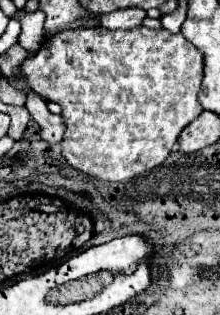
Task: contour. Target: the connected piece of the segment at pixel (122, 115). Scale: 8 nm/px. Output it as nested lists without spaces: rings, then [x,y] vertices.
[[[145,26],[133,28],[131,32],[123,32],[123,30],[107,30],[107,28],[77,28],[77,30],[67,30],[61,32],[49,40],[43,42],[41,50],[33,56],[27,58],[21,64],[21,70],[27,78],[27,84],[31,90],[35,90],[41,98],[47,98],[49,102],[57,102],[63,108],[63,118],[67,124],[65,130],[65,138],[63,138],[63,158],[77,170],[89,174],[91,178],[99,178],[99,180],[111,180],[111,182],[123,182],[123,180],[132,180],[137,176],[142,176],[145,172],[157,168],[171,152],[171,148],[177,144],[179,140],[179,132],[201,114],[201,104],[197,100],[199,88],[201,88],[201,80],[203,80],[203,56],[199,56],[197,48],[187,42],[183,38],[183,34],[171,34],[169,30],[151,30]]]

